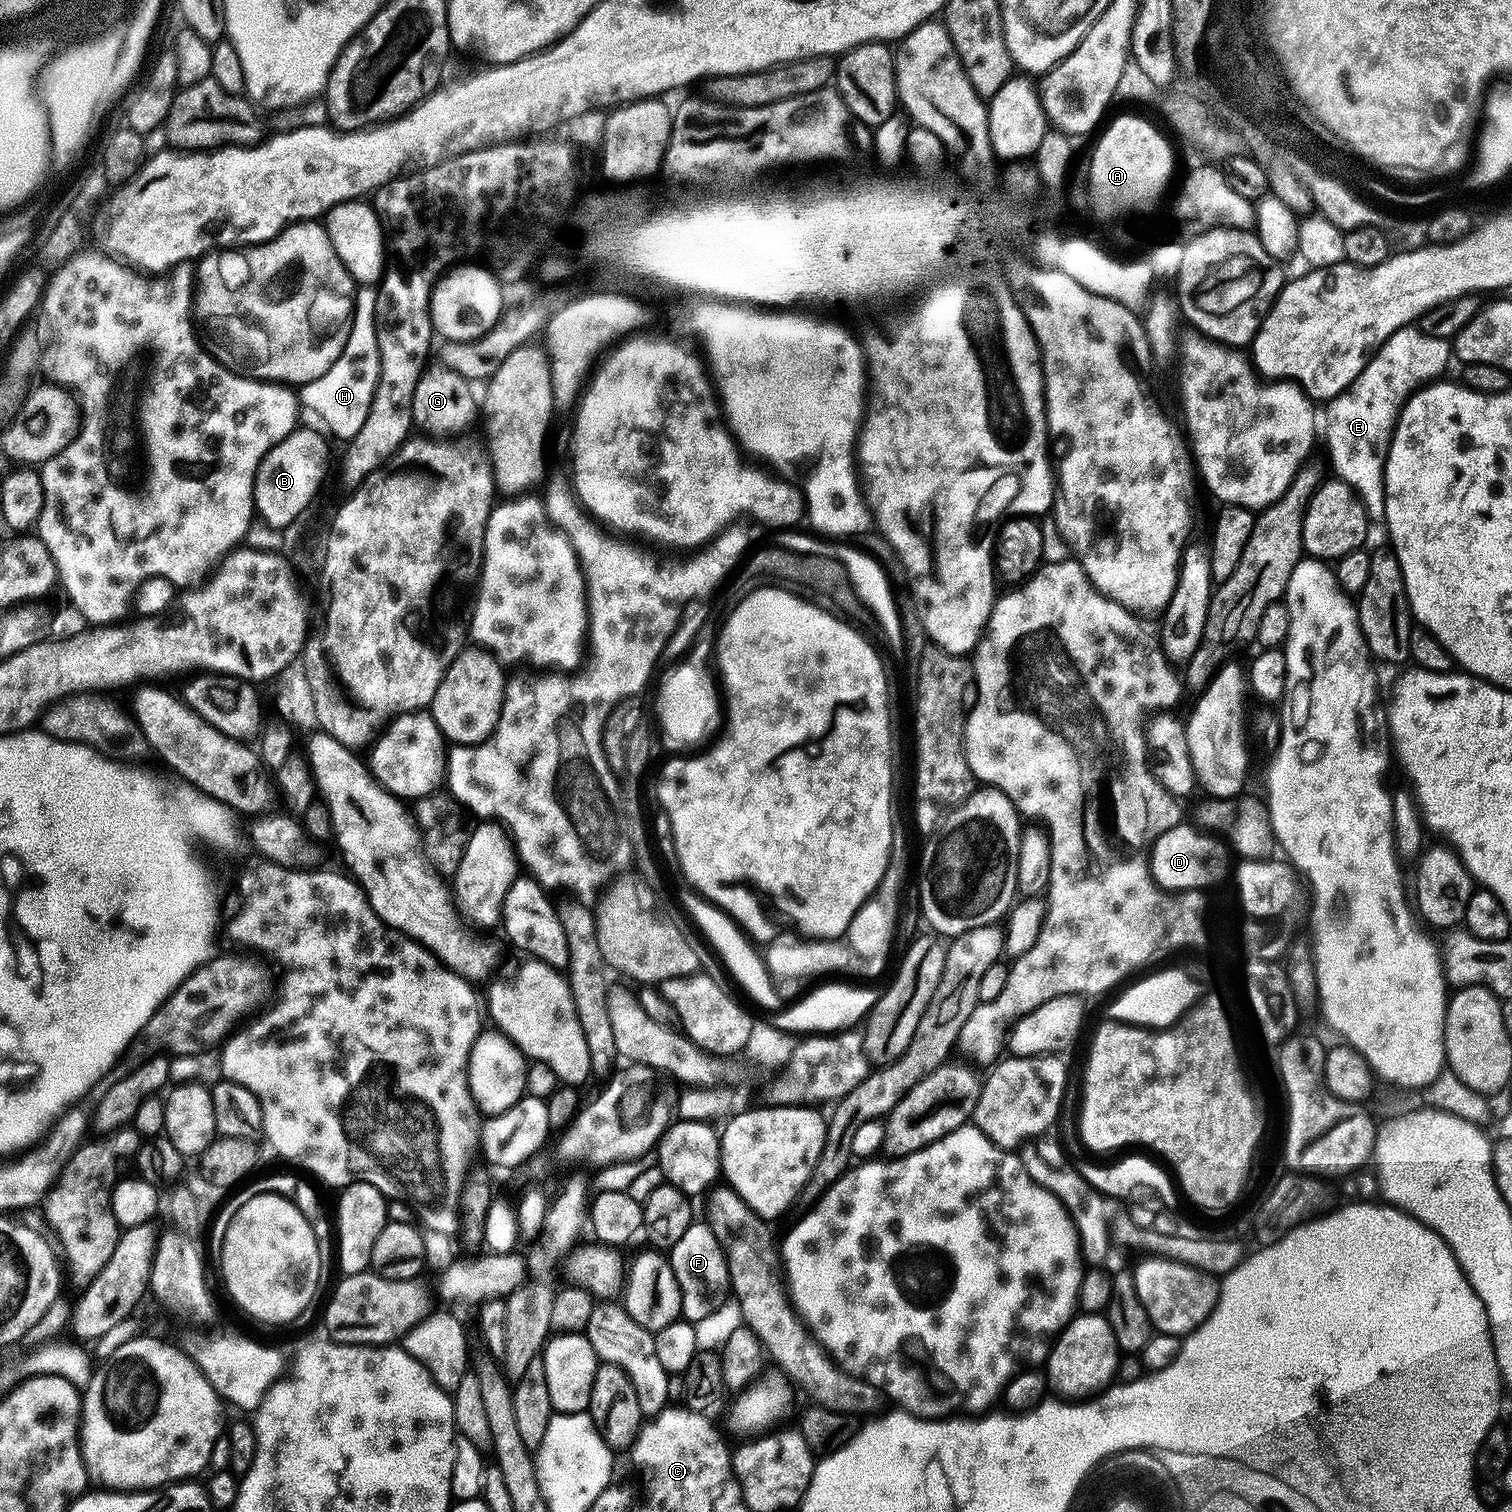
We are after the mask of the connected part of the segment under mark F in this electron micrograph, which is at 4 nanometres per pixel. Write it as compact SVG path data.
M693 1222L689 1226L670 1250L670 1263L680 1291L680 1316L689 1324L699 1325L700 1320L710 1319L723 1306L724 1299L729 1299L728 1263L718 1238L707 1223Z

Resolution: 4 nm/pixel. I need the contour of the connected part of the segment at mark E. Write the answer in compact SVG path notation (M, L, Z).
M1419 327L1400 328L1368 357L1362 374L1342 394L1327 401L1328 456L1337 477L1349 484L1364 508L1369 521L1384 519L1384 463L1396 417L1417 388L1435 381L1452 360L1452 346L1445 337L1427 335Z

